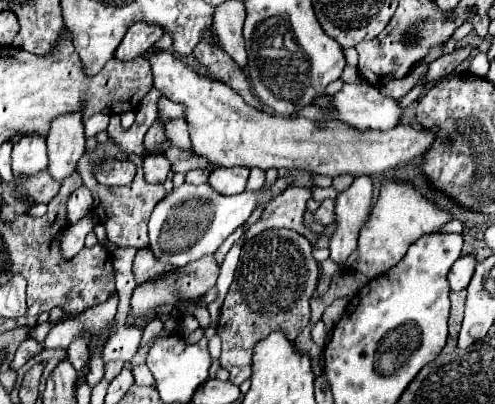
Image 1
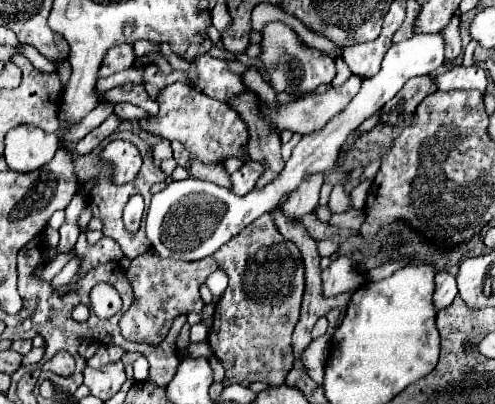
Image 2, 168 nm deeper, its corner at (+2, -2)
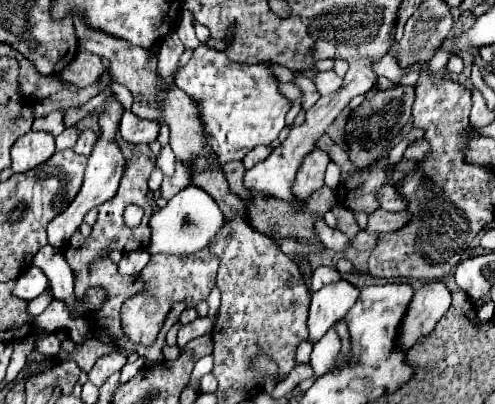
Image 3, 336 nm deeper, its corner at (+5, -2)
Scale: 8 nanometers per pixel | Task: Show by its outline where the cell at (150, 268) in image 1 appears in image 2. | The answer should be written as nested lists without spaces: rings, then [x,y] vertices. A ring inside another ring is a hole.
[[[153,249],[135,257],[127,269],[127,279],[135,291],[135,303],[129,311],[123,313],[121,319],[121,335],[129,341],[149,341],[161,343],[169,331],[169,323],[181,313],[201,313],[205,303],[199,295],[201,283],[217,269],[213,257],[185,263],[175,259],[163,259]]]

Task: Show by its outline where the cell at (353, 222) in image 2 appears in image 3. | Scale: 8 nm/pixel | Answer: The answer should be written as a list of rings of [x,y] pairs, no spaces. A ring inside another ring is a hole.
[[[378,209],[368,217],[366,231],[368,233],[392,233],[392,231],[398,231],[400,227],[404,227],[410,219],[412,219],[412,215],[408,215],[408,211],[388,213],[384,209]]]

